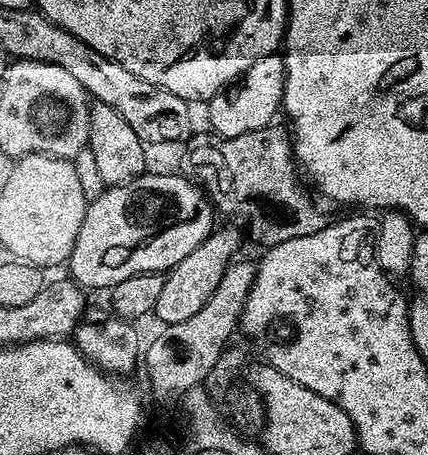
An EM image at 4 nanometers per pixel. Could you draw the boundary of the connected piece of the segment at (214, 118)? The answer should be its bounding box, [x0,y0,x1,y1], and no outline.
[207,53,286,137]

